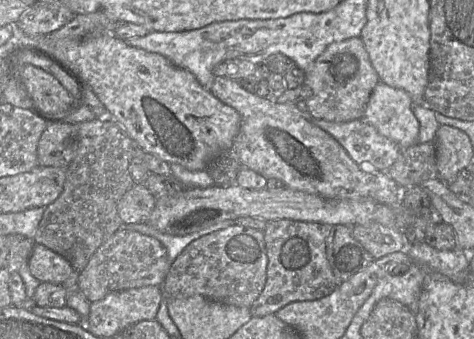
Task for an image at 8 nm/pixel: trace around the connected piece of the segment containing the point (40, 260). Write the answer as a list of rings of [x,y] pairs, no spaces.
[[[41,244],[34,246],[28,267],[32,276],[41,283],[64,284],[76,273],[63,256]]]

